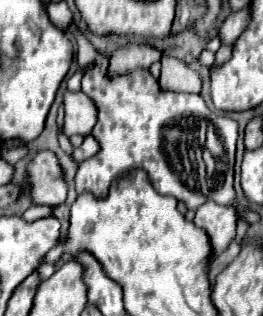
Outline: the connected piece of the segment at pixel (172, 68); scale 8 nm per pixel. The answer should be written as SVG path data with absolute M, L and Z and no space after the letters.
M162 56L162 72L158 82L164 90L172 90L172 92L198 94L202 88L202 80L198 78L198 74L192 68L188 68L188 64L172 56Z

